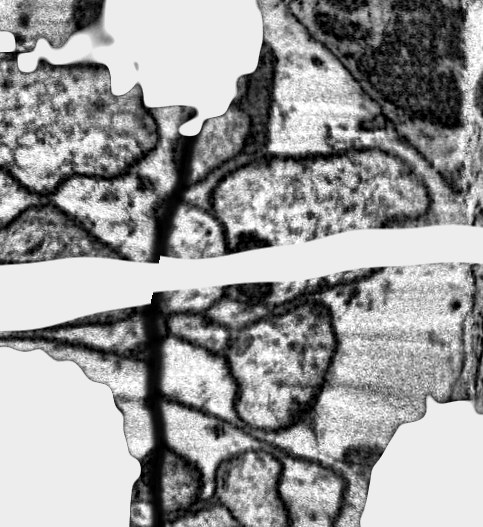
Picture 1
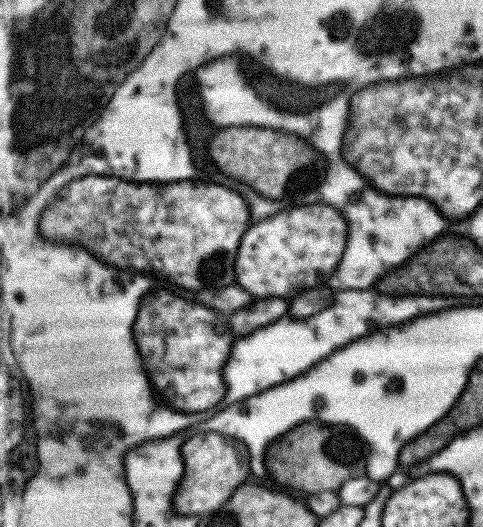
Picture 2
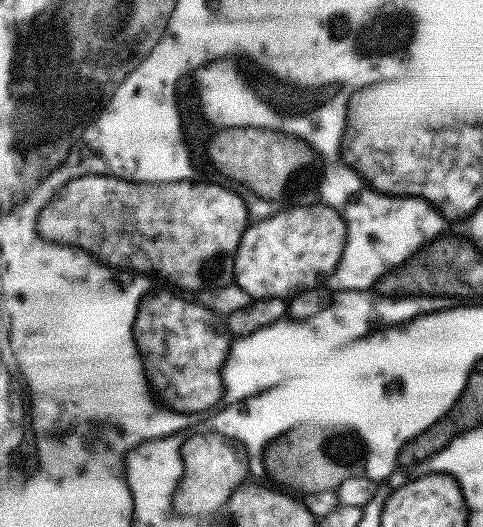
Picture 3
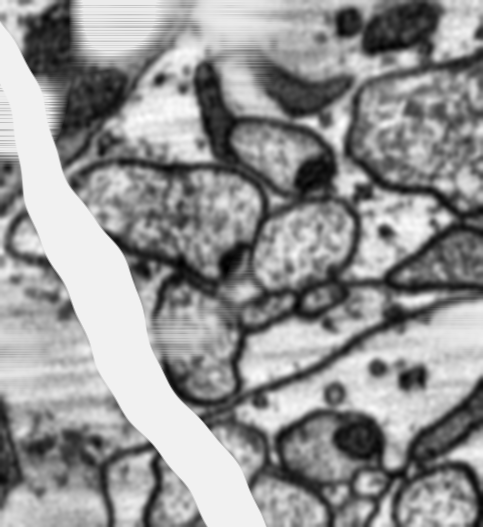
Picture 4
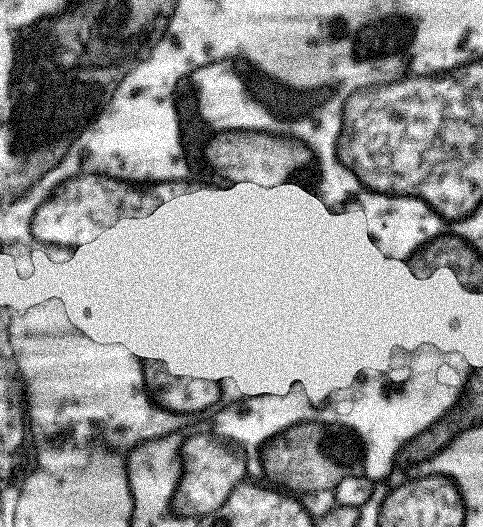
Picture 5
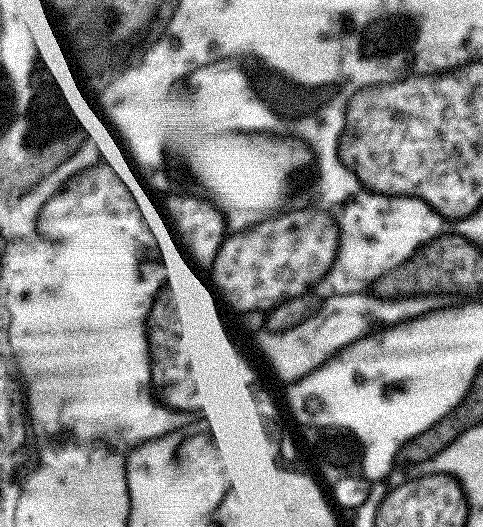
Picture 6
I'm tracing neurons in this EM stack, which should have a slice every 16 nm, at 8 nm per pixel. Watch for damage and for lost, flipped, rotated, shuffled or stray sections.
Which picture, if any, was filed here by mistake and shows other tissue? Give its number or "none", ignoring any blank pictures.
none

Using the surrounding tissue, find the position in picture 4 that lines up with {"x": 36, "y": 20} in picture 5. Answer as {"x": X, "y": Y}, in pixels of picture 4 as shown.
{"x": 49, "y": 13}

